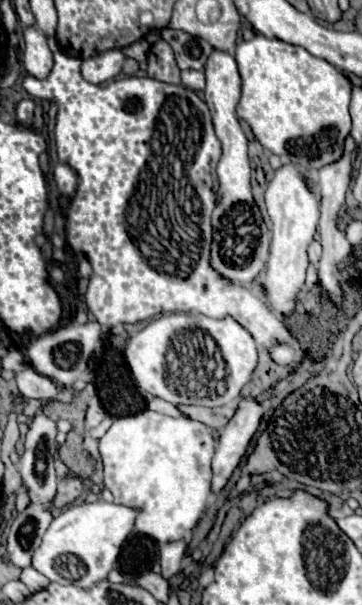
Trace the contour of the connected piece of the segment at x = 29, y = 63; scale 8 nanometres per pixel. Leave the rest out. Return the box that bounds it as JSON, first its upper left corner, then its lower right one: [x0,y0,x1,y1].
[24,27,52,77]

